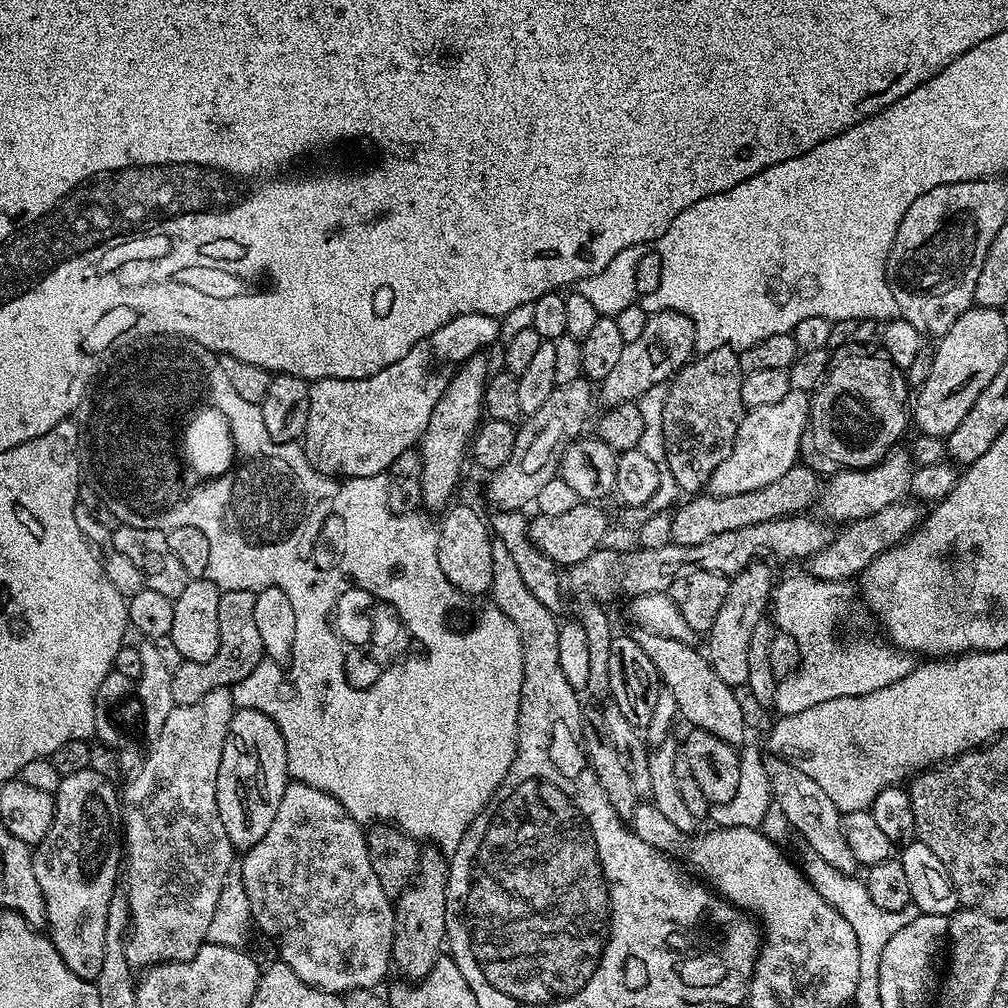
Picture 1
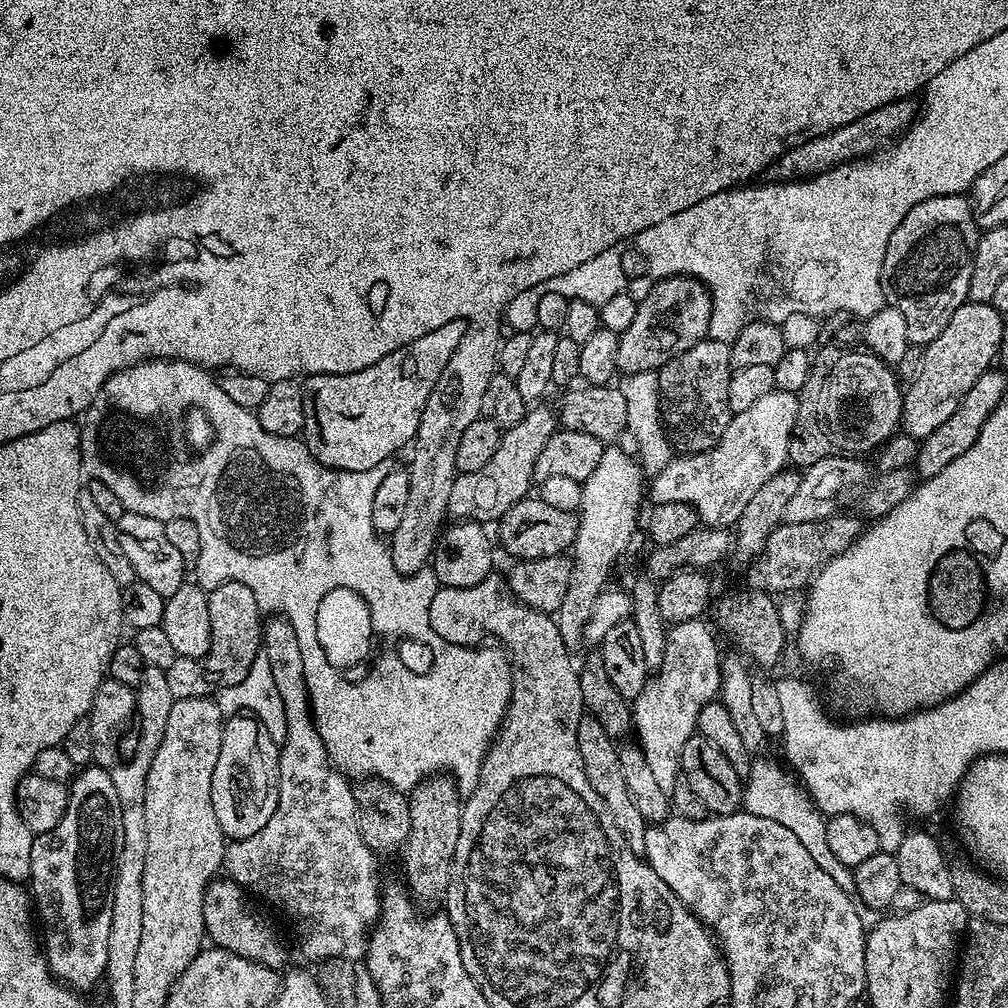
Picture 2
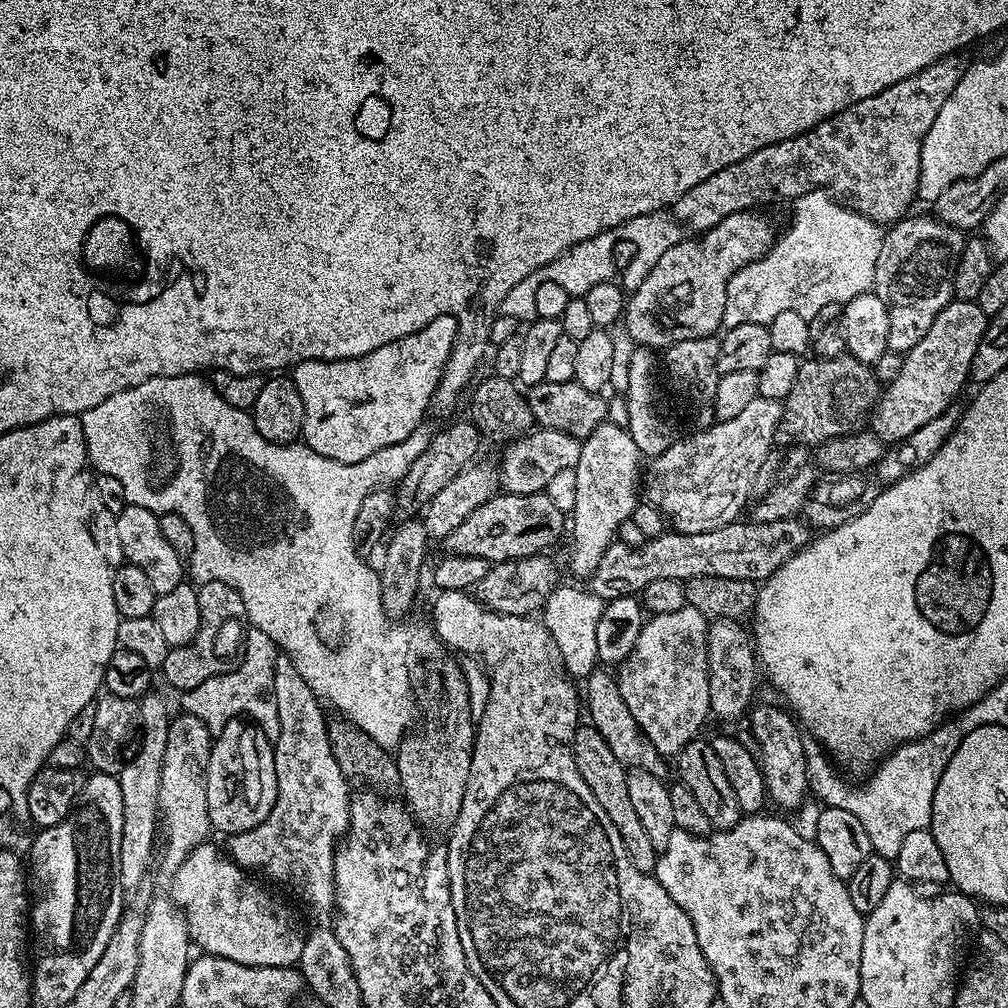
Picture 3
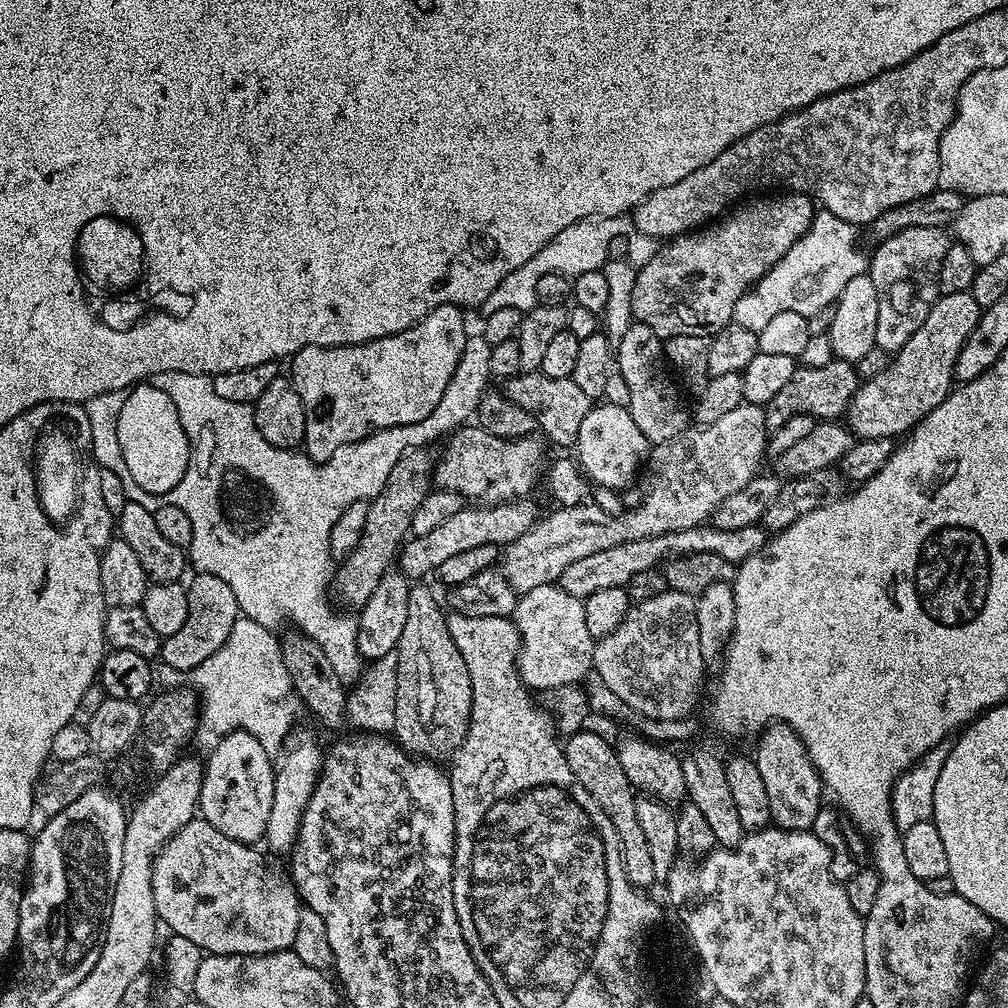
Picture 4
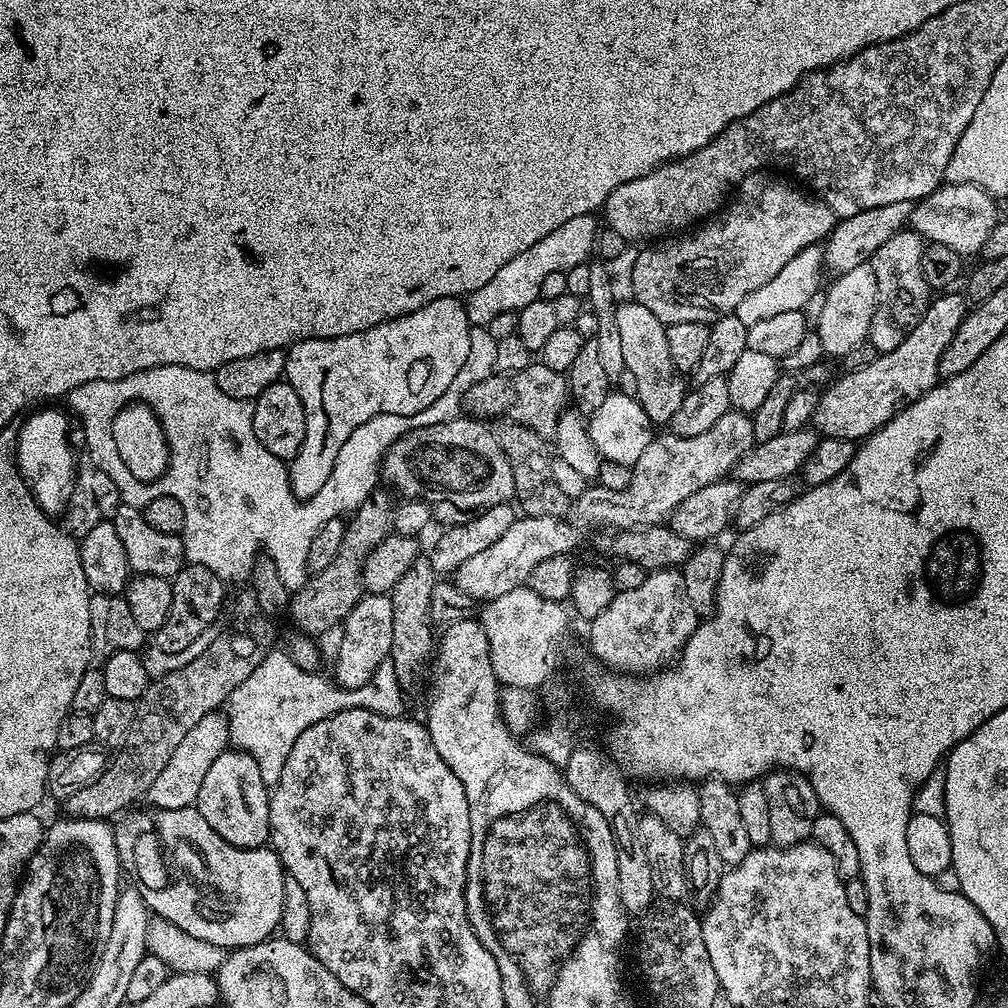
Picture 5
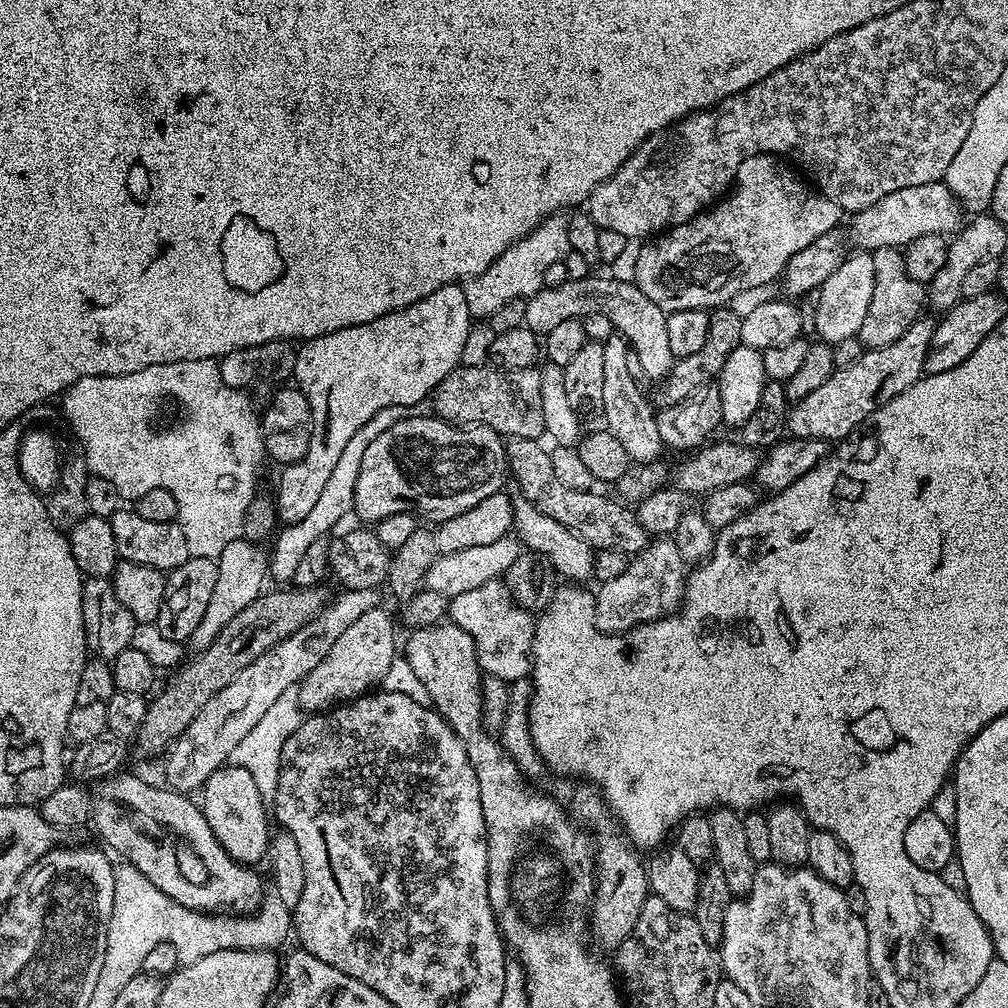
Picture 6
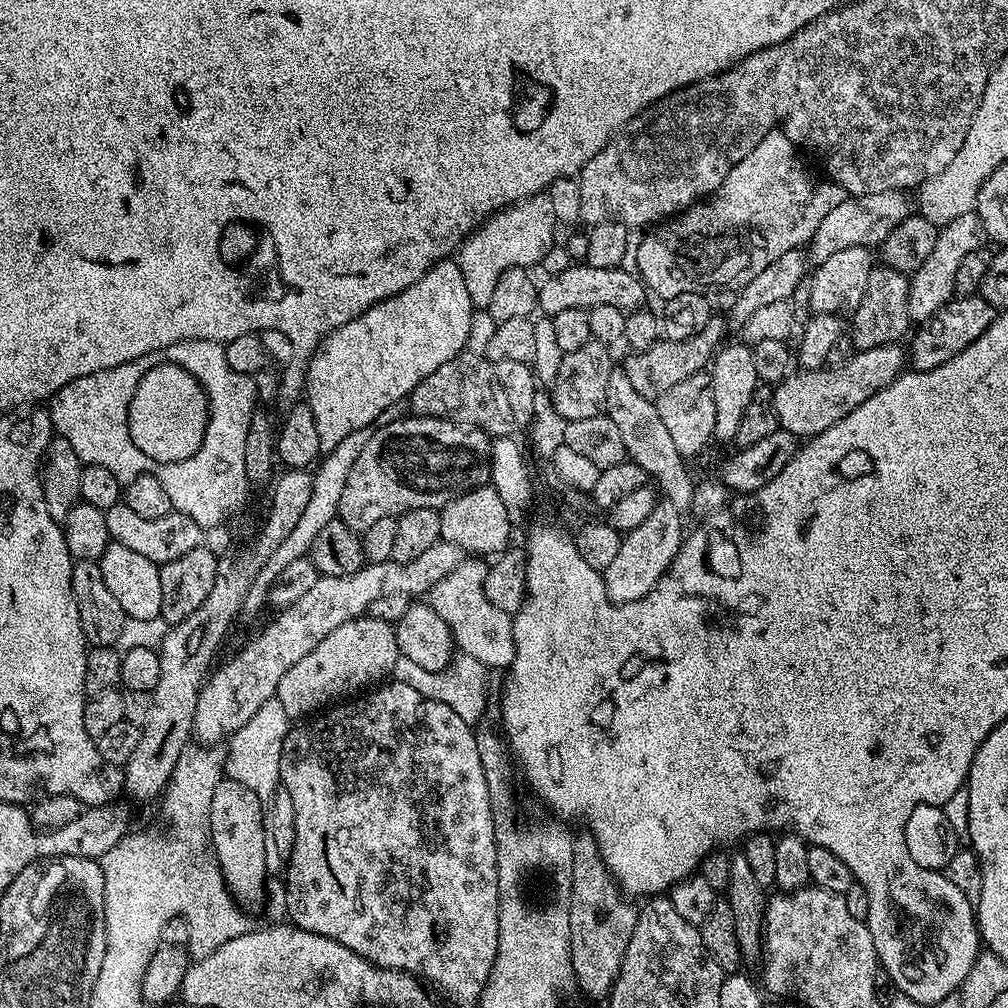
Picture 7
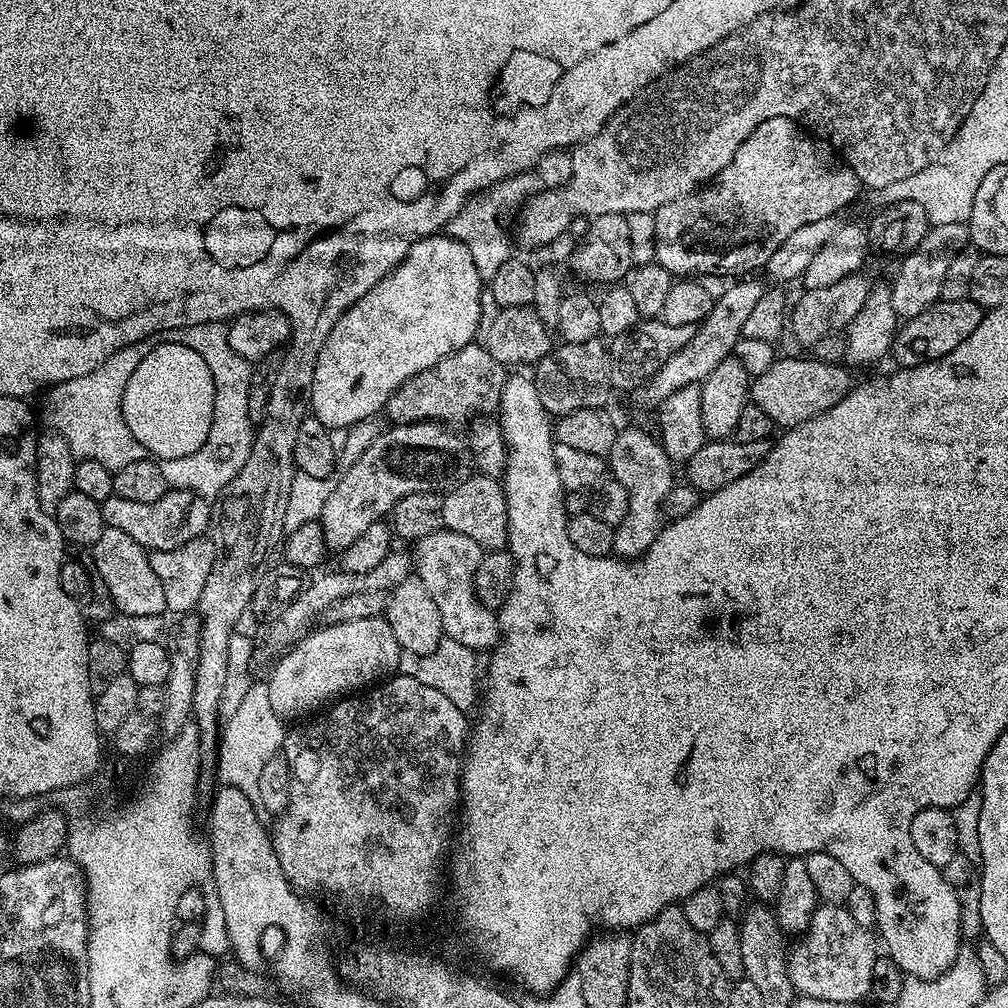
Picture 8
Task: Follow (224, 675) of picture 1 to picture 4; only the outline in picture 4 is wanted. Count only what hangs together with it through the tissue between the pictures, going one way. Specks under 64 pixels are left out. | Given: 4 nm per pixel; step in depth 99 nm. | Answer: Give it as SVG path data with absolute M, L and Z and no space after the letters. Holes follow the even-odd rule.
M205 572L193 575L192 584L187 585L188 613L186 622L178 634L163 637L160 646L159 659L165 660L172 668L177 668L181 674L187 674L205 664L216 655L217 650L230 638L230 630L241 615L242 606L234 598L234 590L222 582L214 574Z

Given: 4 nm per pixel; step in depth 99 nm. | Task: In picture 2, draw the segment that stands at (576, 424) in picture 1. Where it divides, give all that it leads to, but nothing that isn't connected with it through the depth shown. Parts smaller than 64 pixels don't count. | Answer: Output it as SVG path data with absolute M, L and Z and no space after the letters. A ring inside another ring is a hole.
M532 406L525 411L522 422L507 429L501 435L498 450L494 458L482 466L482 470L460 472L450 486L448 516L456 522L492 522L499 521L501 516L510 510L518 501L529 495L528 487L534 484L534 466L542 446L558 431L558 416L555 411L544 406Z

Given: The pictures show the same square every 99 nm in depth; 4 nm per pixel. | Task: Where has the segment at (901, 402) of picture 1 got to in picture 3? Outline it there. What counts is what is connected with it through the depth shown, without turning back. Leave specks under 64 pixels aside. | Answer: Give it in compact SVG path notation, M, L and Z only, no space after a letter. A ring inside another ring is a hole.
M842 355L838 358L801 359L798 378L790 394L782 401L782 418L776 427L775 443L780 446L819 446L830 439L858 432L869 423L876 401L880 399L882 386L876 381L875 371L858 358Z

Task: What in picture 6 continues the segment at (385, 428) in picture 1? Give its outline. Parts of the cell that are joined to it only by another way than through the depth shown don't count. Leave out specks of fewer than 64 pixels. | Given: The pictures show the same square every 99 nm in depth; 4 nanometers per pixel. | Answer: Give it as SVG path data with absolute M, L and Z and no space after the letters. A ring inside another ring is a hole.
M455 283L442 286L429 296L424 295L410 306L399 308L382 318L374 318L374 322L352 324L349 328L334 330L325 336L315 336L299 345L294 384L306 398L306 402L310 402L312 433L310 450L306 450L304 457L279 469L280 481L276 484L274 501L281 525L297 524L306 514L310 514L310 510L317 505L322 490L326 489L326 482L329 481L338 458L342 458L346 442L349 442L378 410L388 406L410 406L431 397L442 378L446 378L446 374L453 372L461 363L467 332L473 325L474 317L466 306L464 289L459 283Z

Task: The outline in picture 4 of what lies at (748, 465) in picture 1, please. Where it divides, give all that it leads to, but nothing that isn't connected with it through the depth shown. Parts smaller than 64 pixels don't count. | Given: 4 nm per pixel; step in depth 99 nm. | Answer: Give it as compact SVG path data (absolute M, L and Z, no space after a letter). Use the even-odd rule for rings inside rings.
M745 403L739 404L739 406L737 406L734 410L730 410L730 414L724 415L723 418L718 418L718 422L710 422L709 424L703 426L689 427L687 431L681 433L680 436L676 436L672 440L666 441L664 444L655 445L655 447L653 447L651 451L649 451L646 457L646 472L648 468L648 477L646 477L644 480L644 497L641 498L640 505L638 505L637 508L633 510L633 512L628 512L625 514L625 516L616 516L620 514L613 514L611 511L608 511L605 508L600 508L599 505L597 505L595 502L585 502L583 504L579 504L578 506L566 506L565 508L557 507L555 509L556 512L550 513L549 516L545 518L545 520L544 517L537 519L537 522L534 525L534 527L531 528L526 534L522 534L522 538L518 538L516 541L514 541L514 543L507 545L507 547L503 549L502 559L499 561L498 564L499 571L504 573L504 577L506 577L506 579L510 582L510 586L512 587L512 589L515 590L516 593L523 594L525 592L529 592L530 590L534 590L534 586L546 586L547 584L557 583L557 581L559 581L560 575L562 574L562 570L566 570L566 566L570 566L571 563L573 562L578 562L579 559L581 558L587 558L589 554L598 554L598 550L610 550L610 546L618 546L619 544L621 544L622 542L626 542L627 540L648 540L652 536L661 536L662 534L670 534L671 532L681 532L682 530L690 530L691 528L703 525L705 521L707 521L709 517L711 517L712 513L715 512L719 504L721 504L722 502L726 502L726 498L730 494L738 494L738 490L742 490L743 488L745 488L746 485L749 484L749 482L753 480L754 477L756 477L758 473L761 471L760 459L762 458L765 459L766 456L766 433L767 432L768 432L768 427L766 426L766 418L764 417L763 407L761 407L761 405L759 404L745 404Z

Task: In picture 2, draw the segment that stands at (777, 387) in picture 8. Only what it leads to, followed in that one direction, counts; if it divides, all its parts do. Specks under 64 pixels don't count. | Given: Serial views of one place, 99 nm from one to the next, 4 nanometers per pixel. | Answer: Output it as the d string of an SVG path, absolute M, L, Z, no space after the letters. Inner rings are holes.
M966 302L950 314L950 322L942 326L942 334L938 334L934 342L923 345L924 361L918 378L911 380L903 389L904 405L900 422L904 434L919 442L924 441L954 414L970 388L985 371L993 367L999 357L1005 326L1005 317L994 310L992 304Z

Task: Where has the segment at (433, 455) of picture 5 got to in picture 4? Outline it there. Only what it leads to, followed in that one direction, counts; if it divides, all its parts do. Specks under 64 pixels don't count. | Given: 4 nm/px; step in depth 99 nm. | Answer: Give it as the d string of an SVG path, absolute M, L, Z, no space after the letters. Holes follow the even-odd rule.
M463 426L447 437L444 461L434 468L434 480L445 492L456 492L473 505L489 508L491 504L506 504L509 500L531 497L532 487L541 483L546 468L544 448L536 438L503 440L482 426Z

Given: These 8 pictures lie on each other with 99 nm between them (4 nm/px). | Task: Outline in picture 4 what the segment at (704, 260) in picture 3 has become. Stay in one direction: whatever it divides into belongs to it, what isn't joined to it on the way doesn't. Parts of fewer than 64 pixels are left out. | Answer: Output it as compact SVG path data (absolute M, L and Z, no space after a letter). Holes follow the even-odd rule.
M785 191L783 194L768 194L765 196L768 196L765 200L756 200L749 208L744 208L741 212L733 211L731 214L725 215L723 218L717 219L715 222L709 223L699 230L685 232L683 236L675 237L671 242L665 243L668 244L665 248L664 245L657 247L656 253L650 258L650 262L646 262L646 266L642 266L637 271L636 281L634 282L634 294L632 295L633 317L637 321L645 323L651 330L654 330L654 334L661 338L677 336L678 334L698 334L699 336L714 337L726 325L733 323L732 315L734 314L734 306L738 302L738 298L742 298L744 292L753 288L784 257L786 250L790 250L790 246L794 246L794 242L798 237L804 236L806 230L810 230L812 219L817 214L813 201L802 192Z

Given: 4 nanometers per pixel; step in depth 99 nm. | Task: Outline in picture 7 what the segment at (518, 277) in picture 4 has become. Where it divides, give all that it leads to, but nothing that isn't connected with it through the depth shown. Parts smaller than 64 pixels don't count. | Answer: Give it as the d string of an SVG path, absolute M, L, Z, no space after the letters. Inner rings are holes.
M536 198L520 200L517 204L509 204L508 207L492 213L468 236L458 249L458 263L462 270L462 278L466 278L466 291L470 293L470 302L477 309L487 309L491 295L494 293L495 283L504 271L511 268L531 269L531 264L539 265L548 253L548 249L554 243L552 237L552 224L554 217L548 202L542 202Z

